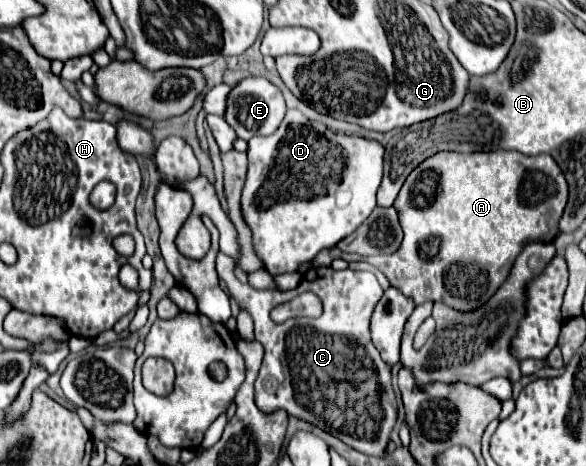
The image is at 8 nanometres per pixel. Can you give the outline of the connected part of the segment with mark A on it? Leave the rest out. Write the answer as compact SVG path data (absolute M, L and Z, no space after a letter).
M492 150L492 152L474 152L474 154L460 154L460 152L440 152L440 154L434 154L432 158L426 158L420 166L416 166L412 170L412 174L406 178L396 202L394 202L394 208L400 216L400 226L404 230L404 240L400 244L400 248L390 254L390 256L366 256L366 258L360 258L358 254L340 254L340 258L344 260L366 260L370 264L374 264L386 278L388 282L398 288L406 298L414 300L414 302L426 302L426 300L432 300L432 302L446 302L448 306L452 308L458 308L458 310L474 310L476 306L482 306L494 292L496 288L500 288L500 284L504 282L504 278L508 276L508 270L512 268L512 262L516 260L516 254L520 254L520 250L524 248L526 242L554 242L554 238L558 236L558 222L562 218L562 212L564 212L564 206L568 202L568 182L560 170L560 166L554 162L552 156L548 154L540 154L540 156L524 156L520 152L506 152L506 150Z

